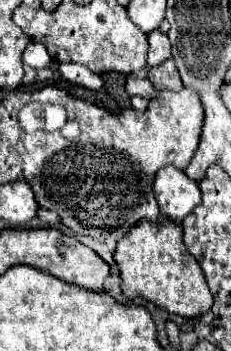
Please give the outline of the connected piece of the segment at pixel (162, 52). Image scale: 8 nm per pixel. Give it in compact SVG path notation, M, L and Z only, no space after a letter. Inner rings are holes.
M153 30L149 34L149 54L147 54L147 64L149 66L159 66L167 58L171 58L171 44L167 34L161 30Z

